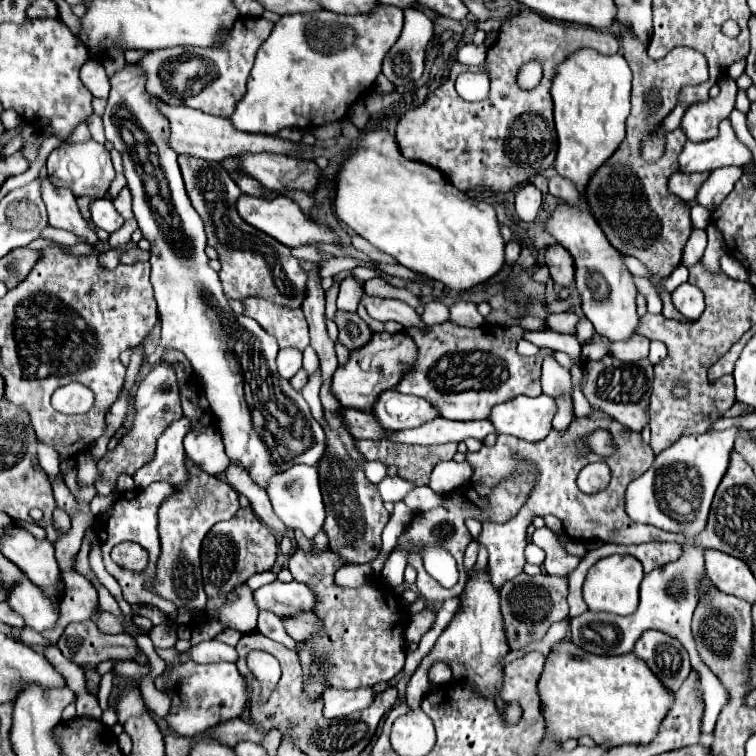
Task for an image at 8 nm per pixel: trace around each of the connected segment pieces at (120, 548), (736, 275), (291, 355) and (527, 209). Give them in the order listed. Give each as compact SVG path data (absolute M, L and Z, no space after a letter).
M124 542L116 545L110 555L120 567L130 569L130 571L144 571L146 565L148 565L148 553L134 542Z
M722 255L720 257L720 269L732 279L738 279L738 281L746 281L748 279L748 271L732 255Z
M292 347L280 349L276 363L278 363L278 373L280 373L280 377L290 381L290 379L298 373L298 369L302 367L302 353L300 353L298 349L292 349Z
M524 185L518 193L516 193L516 199L514 199L514 209L516 209L516 215L530 223L536 219L538 215L538 209L540 209L540 203L542 203L542 193L532 185Z

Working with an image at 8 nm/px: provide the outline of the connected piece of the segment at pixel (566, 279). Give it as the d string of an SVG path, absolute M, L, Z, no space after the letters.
M558 243L546 245L544 259L546 259L546 265L550 269L550 275L552 275L554 283L566 287L574 281L574 261L562 245L558 245Z

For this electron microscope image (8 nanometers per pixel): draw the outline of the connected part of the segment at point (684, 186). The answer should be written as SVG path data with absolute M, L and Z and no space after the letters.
M674 173L670 177L670 191L674 195L680 195L684 201L690 201L696 197L700 185L708 179L706 173L692 173L692 175L684 175L684 173Z

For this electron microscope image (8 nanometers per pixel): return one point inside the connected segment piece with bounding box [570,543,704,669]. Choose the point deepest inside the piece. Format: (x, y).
(668, 598)

